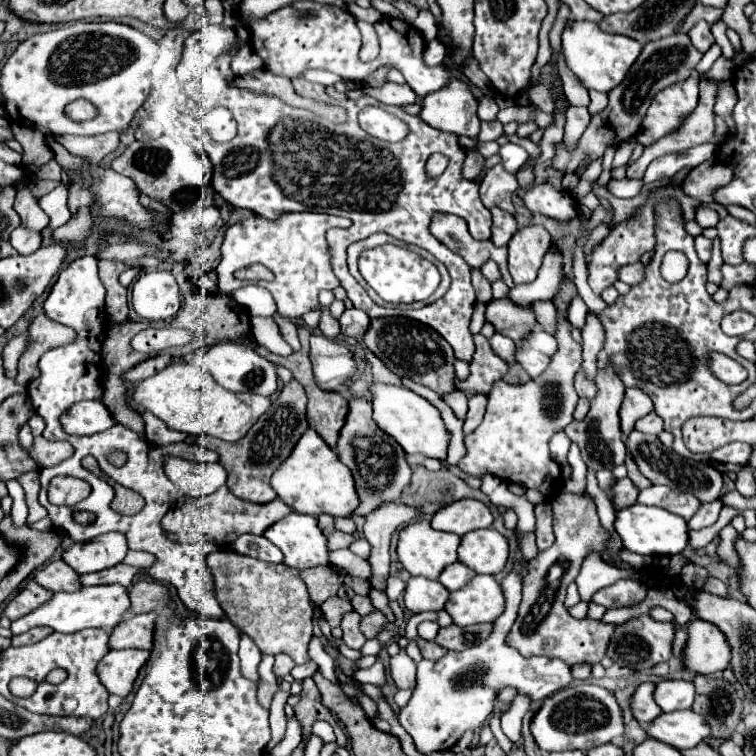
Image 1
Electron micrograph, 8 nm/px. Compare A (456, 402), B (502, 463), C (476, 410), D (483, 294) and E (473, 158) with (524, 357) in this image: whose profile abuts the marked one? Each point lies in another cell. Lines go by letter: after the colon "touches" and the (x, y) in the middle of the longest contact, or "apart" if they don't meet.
A: apart
B: touches (550, 360)
C: apart
D: apart
E: apart

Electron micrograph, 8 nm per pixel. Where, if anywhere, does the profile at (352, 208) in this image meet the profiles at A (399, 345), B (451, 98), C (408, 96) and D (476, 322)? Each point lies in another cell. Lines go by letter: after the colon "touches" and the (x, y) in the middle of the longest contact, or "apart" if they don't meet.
A: touches (436, 331)
B: touches (435, 127)
C: touches (382, 102)
D: touches (471, 315)

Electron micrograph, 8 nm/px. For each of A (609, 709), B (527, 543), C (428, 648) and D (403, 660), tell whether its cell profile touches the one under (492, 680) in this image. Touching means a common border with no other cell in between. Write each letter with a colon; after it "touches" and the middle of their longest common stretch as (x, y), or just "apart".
A: touches (557, 691)
B: touches (522, 554)
C: touches (437, 659)
D: touches (415, 676)

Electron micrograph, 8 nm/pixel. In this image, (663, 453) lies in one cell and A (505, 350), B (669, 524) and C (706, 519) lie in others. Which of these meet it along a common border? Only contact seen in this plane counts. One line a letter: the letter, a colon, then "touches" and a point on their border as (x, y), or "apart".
A: apart
B: apart
C: touches (712, 500)

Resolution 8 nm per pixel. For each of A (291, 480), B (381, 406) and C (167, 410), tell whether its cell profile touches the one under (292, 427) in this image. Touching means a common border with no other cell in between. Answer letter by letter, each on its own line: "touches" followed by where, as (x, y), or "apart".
A: touches (282, 463)
B: apart
C: touches (237, 439)

